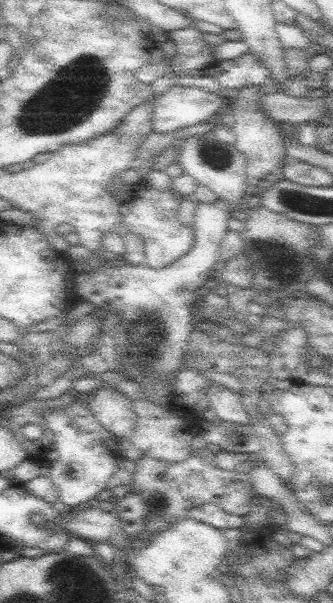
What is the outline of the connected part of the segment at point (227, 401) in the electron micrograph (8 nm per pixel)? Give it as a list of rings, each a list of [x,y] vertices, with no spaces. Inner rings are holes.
[[[212,382],[206,388],[210,408],[222,421],[247,425],[250,423],[246,408],[241,402],[240,393],[218,383]]]

